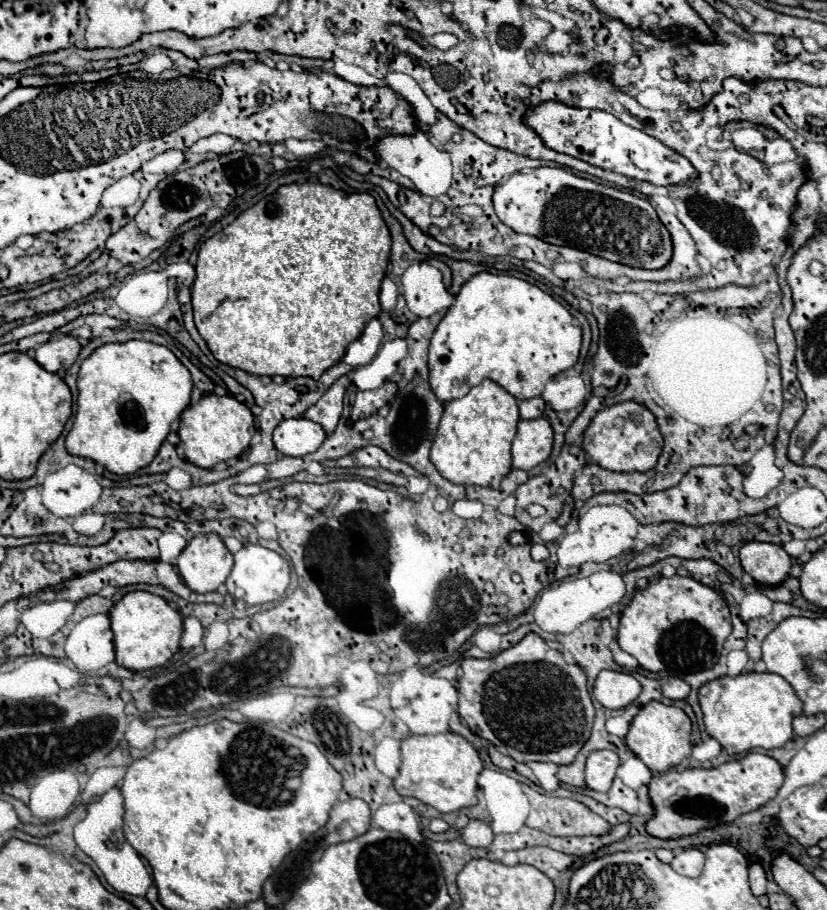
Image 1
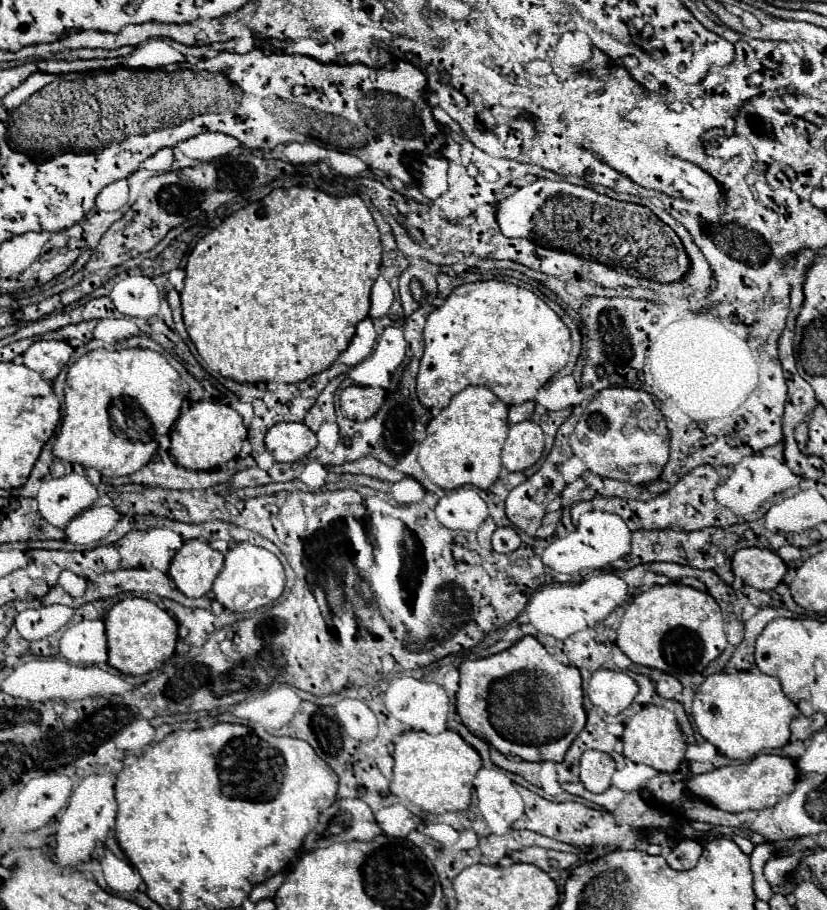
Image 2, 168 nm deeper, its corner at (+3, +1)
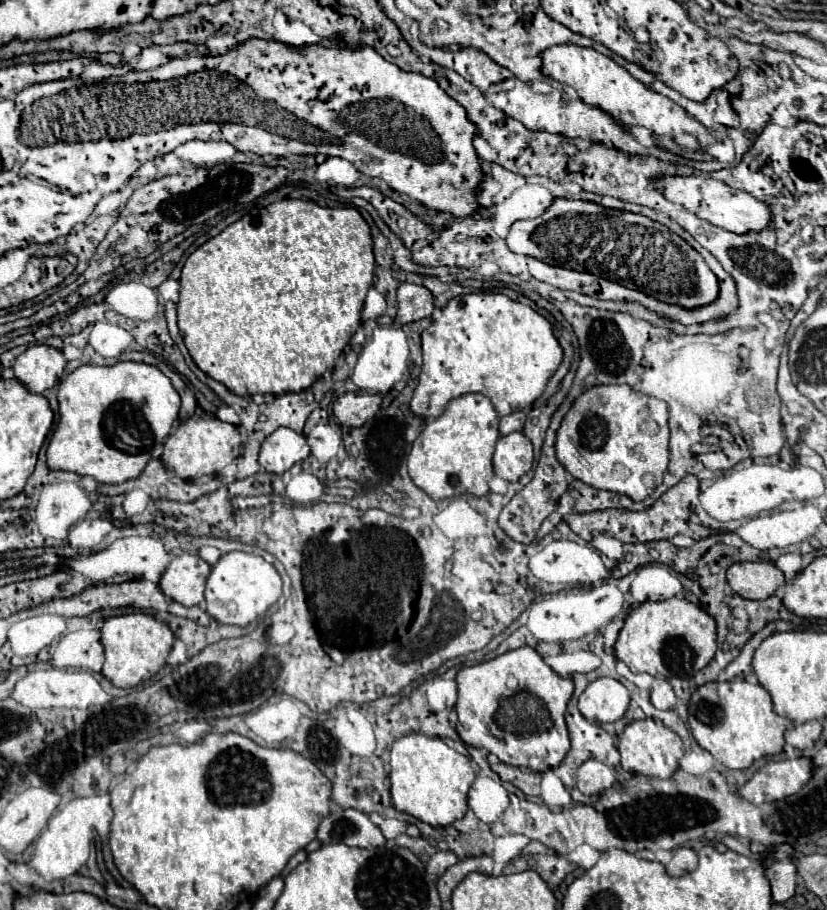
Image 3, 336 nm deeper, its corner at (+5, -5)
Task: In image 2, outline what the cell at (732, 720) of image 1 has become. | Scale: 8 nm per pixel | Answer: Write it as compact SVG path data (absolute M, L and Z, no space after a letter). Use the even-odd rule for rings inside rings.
M737 670L731 674L725 674L725 672L709 674L693 698L693 722L699 734L707 738L711 744L715 744L719 752L727 754L733 760L747 760L755 754L782 748L789 742L789 736L791 736L791 718L796 718L799 714L802 713L797 708L797 704L793 704L793 700L789 700L783 694L781 682L775 676L763 674L763 672Z

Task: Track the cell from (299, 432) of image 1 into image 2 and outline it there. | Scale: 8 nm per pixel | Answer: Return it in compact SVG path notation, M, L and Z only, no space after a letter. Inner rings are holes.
M279 422L265 434L265 446L277 462L305 458L317 444L315 432L305 422Z

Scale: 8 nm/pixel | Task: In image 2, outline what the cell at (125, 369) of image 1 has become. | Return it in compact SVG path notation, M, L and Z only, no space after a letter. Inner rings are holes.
M149 348L91 350L83 354L69 370L65 388L65 418L55 442L55 456L67 462L93 466L105 476L129 476L143 468L159 448L159 436L170 432L181 414L189 386L163 354Z

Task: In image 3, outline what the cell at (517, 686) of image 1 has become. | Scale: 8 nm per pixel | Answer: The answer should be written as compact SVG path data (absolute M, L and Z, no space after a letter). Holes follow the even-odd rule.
M521 646L493 660L461 668L457 672L457 694L457 732L469 746L485 748L511 766L527 766L529 756L539 756L549 768L555 768L565 758L569 750L565 710L573 694L573 680L561 678L531 646ZM509 676L517 680L515 690L507 686ZM555 724L559 724L559 736L549 734Z

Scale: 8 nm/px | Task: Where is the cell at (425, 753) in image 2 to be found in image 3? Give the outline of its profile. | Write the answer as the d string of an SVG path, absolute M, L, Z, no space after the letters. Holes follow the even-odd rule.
M407 734L393 742L391 748L391 802L397 810L407 812L431 826L447 826L467 812L467 792L477 778L471 760L441 738L429 738L425 734Z

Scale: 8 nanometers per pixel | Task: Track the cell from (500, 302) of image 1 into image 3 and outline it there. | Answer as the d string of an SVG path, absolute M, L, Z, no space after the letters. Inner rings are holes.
M463 294L449 300L441 318L433 320L421 334L423 340L423 368L419 384L413 392L411 410L421 418L437 418L443 414L449 400L467 392L485 394L499 416L531 406L545 390L549 378L557 372L563 360L563 348L553 332L551 322L535 312L531 306L511 300L505 294Z

